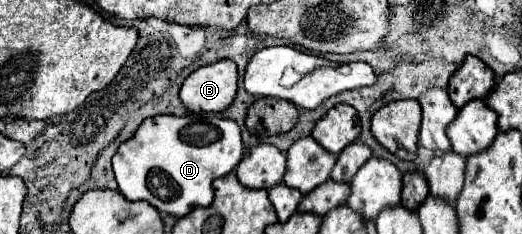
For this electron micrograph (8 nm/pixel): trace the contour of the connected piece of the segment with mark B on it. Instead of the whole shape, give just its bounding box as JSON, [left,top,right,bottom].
[181,60,237,114]

